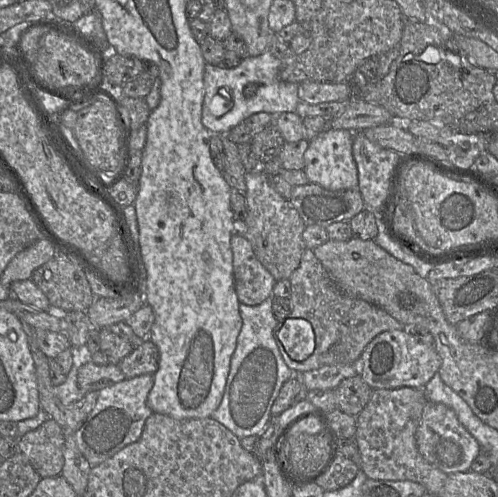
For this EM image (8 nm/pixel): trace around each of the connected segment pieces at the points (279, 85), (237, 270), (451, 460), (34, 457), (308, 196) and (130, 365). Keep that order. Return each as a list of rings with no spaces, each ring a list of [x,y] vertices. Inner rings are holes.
[[[269,51],[258,56],[245,56],[238,66],[222,69],[206,63],[204,67],[204,100],[202,123],[212,135],[227,134],[249,116],[266,112],[273,116],[296,112],[300,102],[298,84],[284,82],[279,78],[281,62]],[[216,95],[228,96],[228,105],[222,111],[211,114],[210,103]]]
[[[233,235],[231,248],[234,284],[239,302],[256,306],[273,296],[277,281],[258,260],[248,239],[245,236]]]
[[[427,402],[415,437],[423,458],[446,474],[469,471],[472,462],[481,451],[480,444],[459,422],[455,411],[442,403]]]
[[[48,419],[36,429],[18,439],[18,450],[24,454],[33,468],[42,477],[55,477],[62,473],[64,465],[64,434],[54,419]]]
[[[310,182],[294,186],[288,200],[307,226],[326,228],[335,222],[349,221],[364,209],[358,188],[331,191]]]
[[[146,338],[119,363],[119,367],[126,378],[143,374],[154,375],[159,367],[159,350],[150,339]]]

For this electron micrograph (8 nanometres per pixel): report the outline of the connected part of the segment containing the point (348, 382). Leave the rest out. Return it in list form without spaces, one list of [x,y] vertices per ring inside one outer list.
[[[361,375],[342,380],[334,391],[337,409],[354,417],[365,408],[373,393]]]

